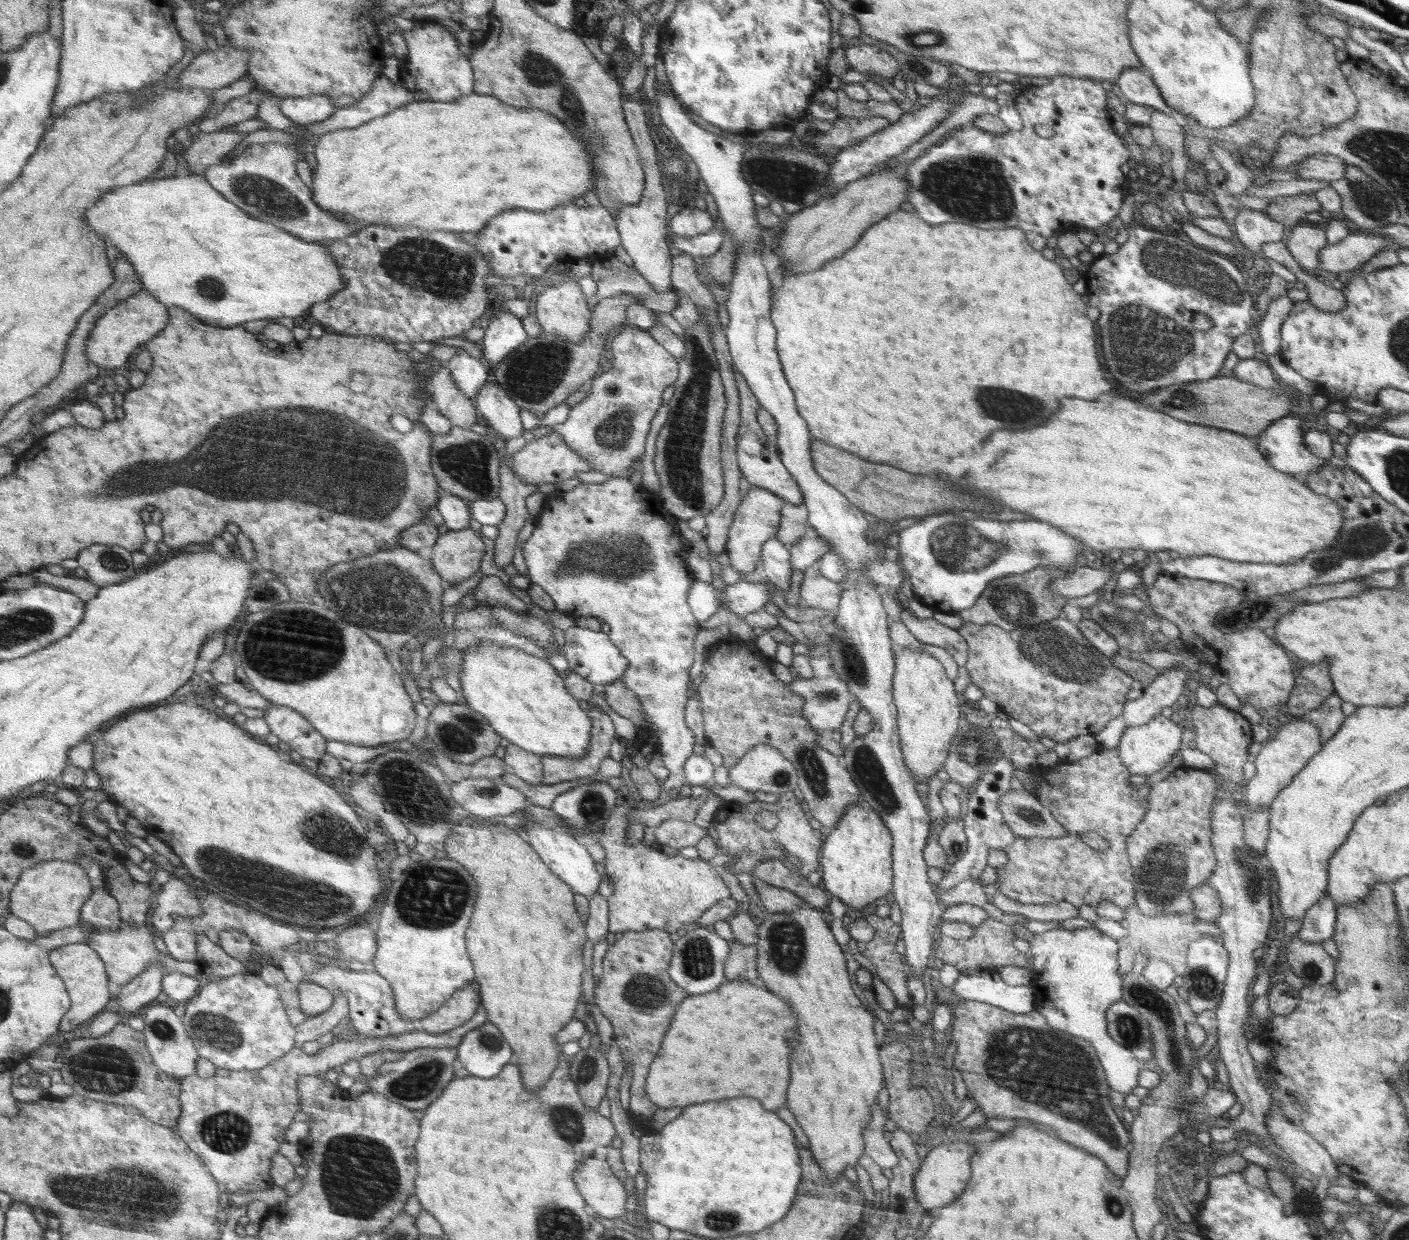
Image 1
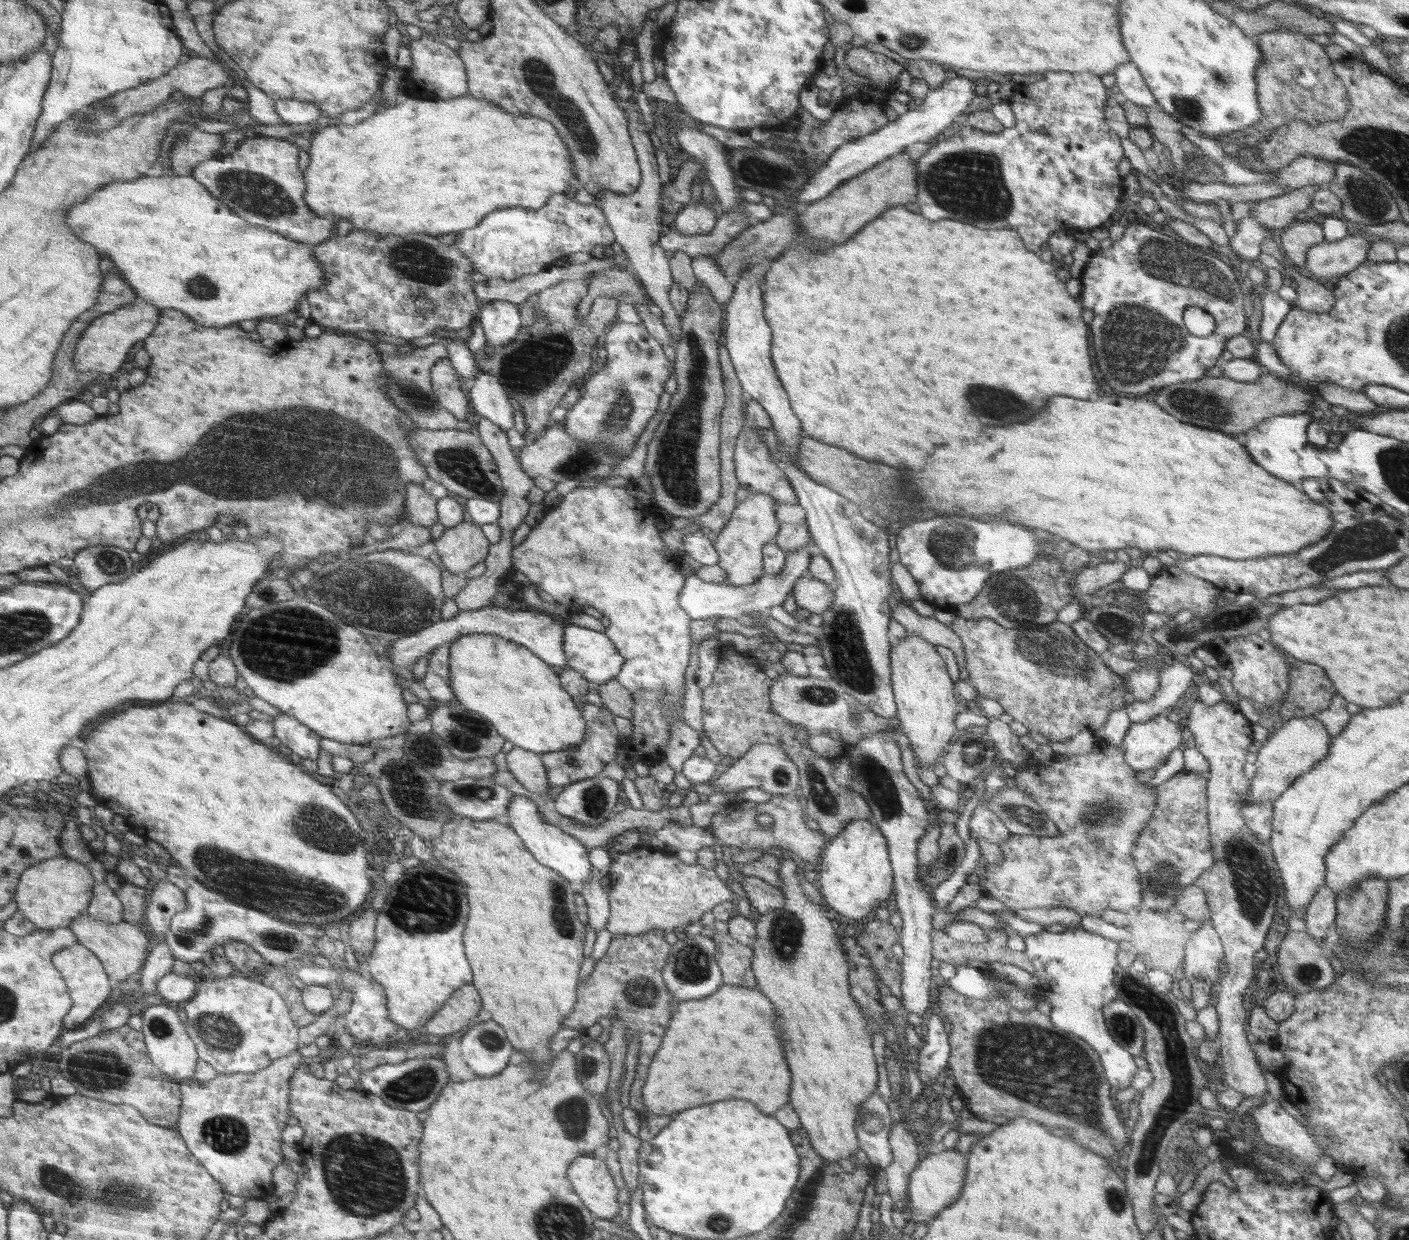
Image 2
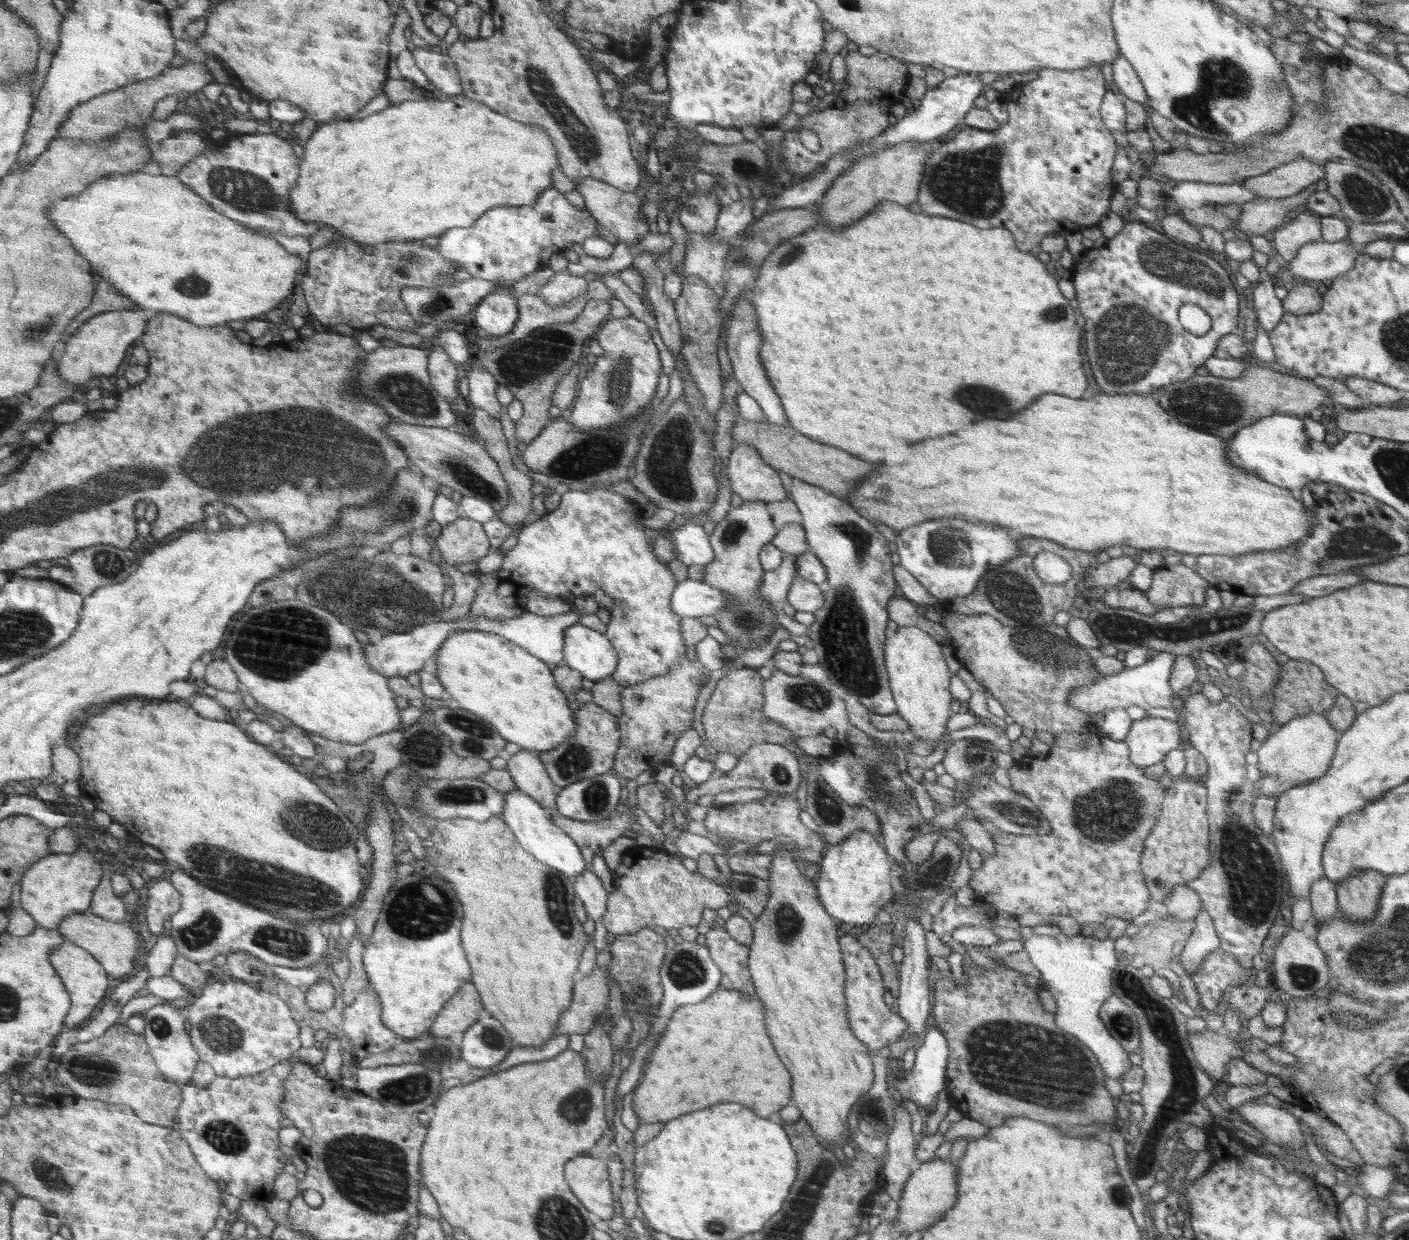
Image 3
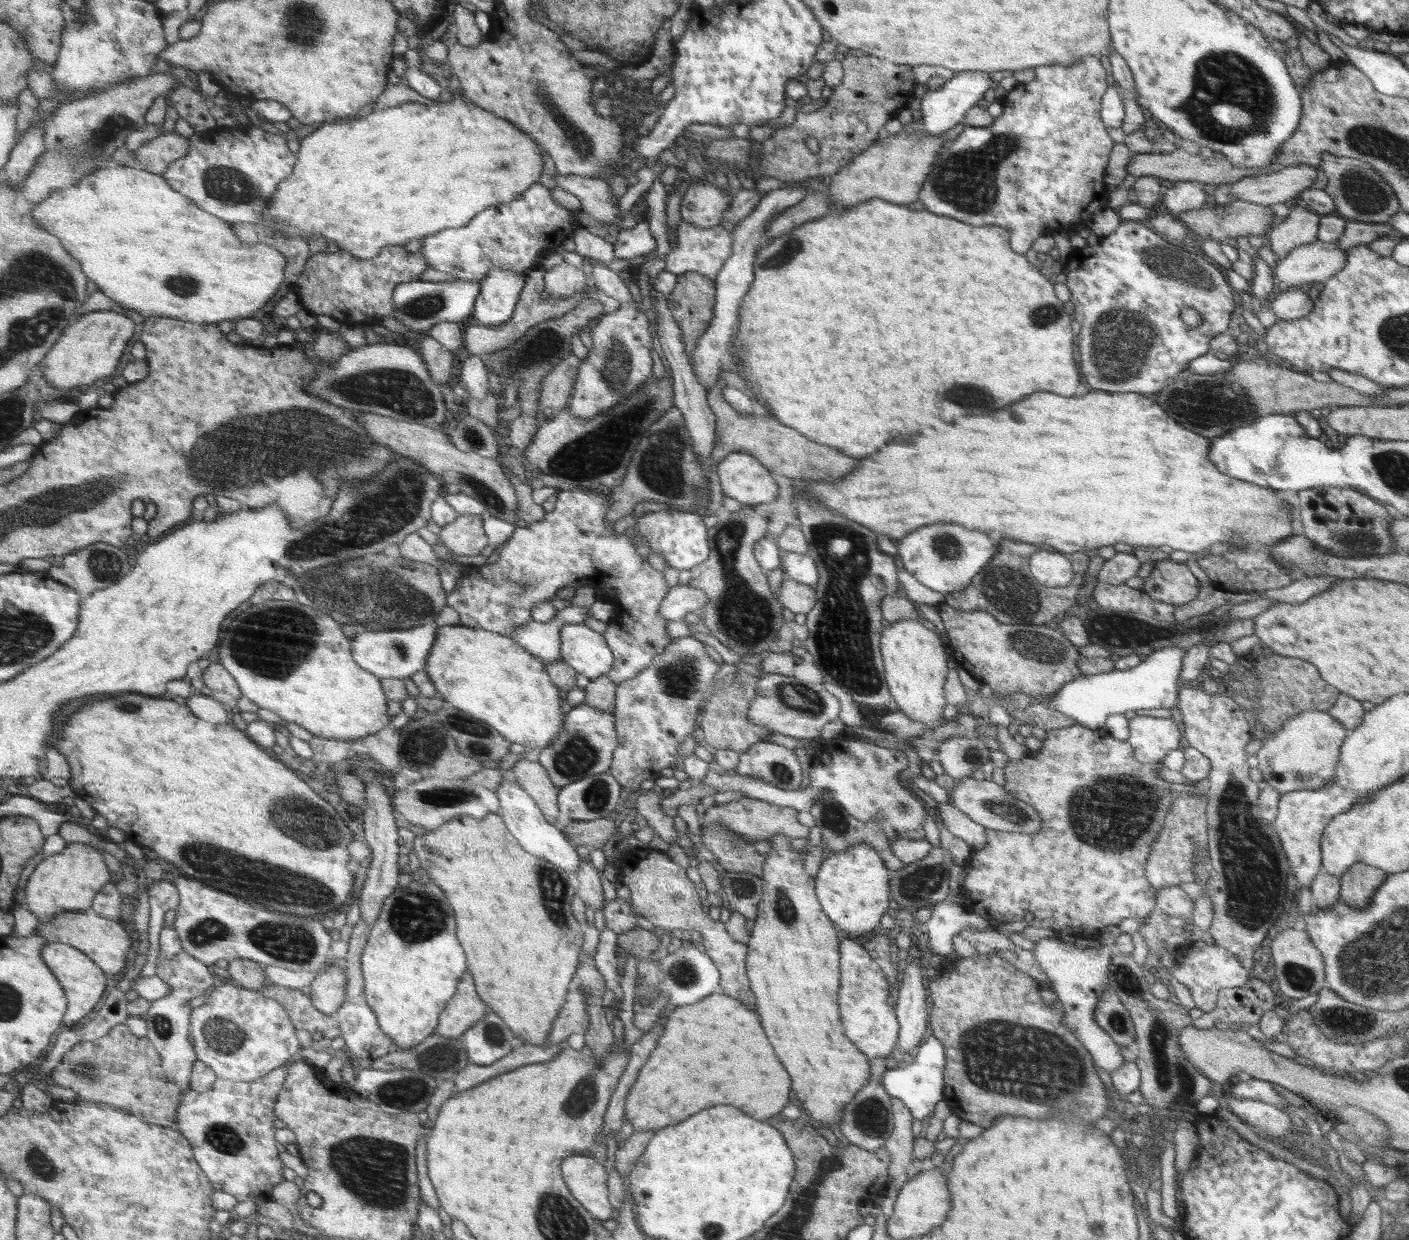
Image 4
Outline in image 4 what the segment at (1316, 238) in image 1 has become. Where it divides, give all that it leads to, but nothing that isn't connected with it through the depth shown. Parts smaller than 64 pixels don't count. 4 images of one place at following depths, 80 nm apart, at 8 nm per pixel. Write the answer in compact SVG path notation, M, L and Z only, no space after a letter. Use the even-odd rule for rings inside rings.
M1301 203L1268 230L1268 242L1276 258L1283 259L1291 250L1317 241L1321 215Z

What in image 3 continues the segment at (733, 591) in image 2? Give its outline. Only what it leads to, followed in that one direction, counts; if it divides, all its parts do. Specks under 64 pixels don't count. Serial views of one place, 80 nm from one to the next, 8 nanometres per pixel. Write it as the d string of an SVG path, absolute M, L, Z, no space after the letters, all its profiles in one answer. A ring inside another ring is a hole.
M785 554L783 562L777 569L766 570L763 583L760 585L759 595L765 603L782 604L788 594L795 574L795 555ZM685 579L675 588L672 594L672 609L678 616L710 616L723 609L730 600L727 592L712 588L705 582Z

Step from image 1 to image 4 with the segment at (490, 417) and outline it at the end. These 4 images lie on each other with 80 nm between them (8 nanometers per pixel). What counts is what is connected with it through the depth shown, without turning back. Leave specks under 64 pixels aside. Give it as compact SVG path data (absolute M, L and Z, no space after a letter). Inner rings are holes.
M464 355L457 363L461 371L460 383L472 398L484 400L488 394L489 381L488 372L483 360L479 355Z

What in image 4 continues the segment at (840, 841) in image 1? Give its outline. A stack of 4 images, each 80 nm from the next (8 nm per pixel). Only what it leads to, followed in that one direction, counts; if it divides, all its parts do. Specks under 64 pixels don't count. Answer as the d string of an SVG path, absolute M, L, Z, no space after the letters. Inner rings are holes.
M866 843L838 853L826 853L822 860L816 875L816 892L824 913L845 938L864 936L880 926L880 918L888 910L888 870L884 866L884 858Z

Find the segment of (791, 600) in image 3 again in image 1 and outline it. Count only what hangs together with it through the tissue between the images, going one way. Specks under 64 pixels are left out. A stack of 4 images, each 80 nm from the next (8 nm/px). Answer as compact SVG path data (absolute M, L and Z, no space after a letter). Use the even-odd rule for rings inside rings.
M813 565L805 570L800 596L806 606L823 608L826 613L832 613L838 608L844 590L846 588L842 586L842 582L828 580L820 567Z

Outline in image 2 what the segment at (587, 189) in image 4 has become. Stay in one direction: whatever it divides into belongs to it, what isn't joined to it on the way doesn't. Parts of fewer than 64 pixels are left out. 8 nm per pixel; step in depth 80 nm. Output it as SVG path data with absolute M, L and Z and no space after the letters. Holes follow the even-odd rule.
M634 98L627 101L625 110L628 120L631 122L631 135L635 143L636 152L639 153L640 168L643 168L643 182L639 184L638 190L630 195L602 191L595 198L594 204L603 209L607 223L610 224L612 232L615 233L615 241L621 244L623 252L629 259L628 266L640 278L645 292L649 294L649 298L662 310L663 317L661 321L666 330L673 336L673 340L679 340L682 338L681 319L676 314L669 299L669 290L672 283L674 283L669 265L670 258L666 257L666 250L657 245L657 240L662 236L662 232L660 232L663 212L662 208L660 209L660 203L662 203L660 201L662 180L660 180L660 175L658 175L658 164L652 141L642 121L642 115L636 109L634 103L636 103Z

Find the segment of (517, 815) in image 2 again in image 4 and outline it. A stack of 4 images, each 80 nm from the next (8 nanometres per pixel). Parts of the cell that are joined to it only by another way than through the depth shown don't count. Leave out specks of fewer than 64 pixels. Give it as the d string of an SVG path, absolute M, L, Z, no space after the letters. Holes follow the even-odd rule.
M509 775L494 791L499 800L499 809L495 813L503 817L507 828L524 850L533 856L548 860L548 862L566 870L566 872L575 873L579 870L582 860L578 858L574 846L568 844L568 840L562 836L561 830L556 830L554 826L550 826L542 809L534 798L530 798L530 794L521 787L520 783L514 781L514 778Z

